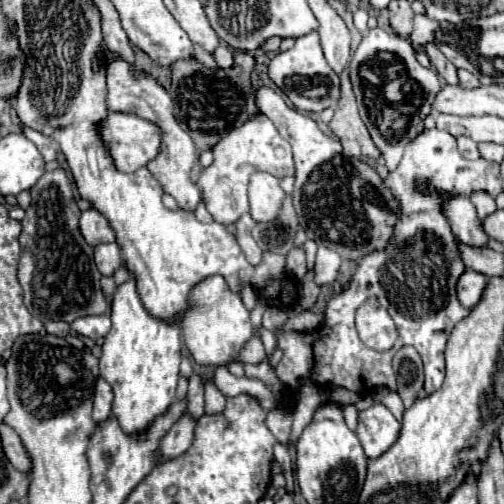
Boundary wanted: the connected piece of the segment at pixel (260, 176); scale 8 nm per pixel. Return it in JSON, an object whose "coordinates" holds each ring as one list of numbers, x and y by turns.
{"coordinates":[[258,172,250,178,248,198,250,198,250,216,256,222,272,222,280,216,284,204,284,192,278,186,278,178,266,172]]}

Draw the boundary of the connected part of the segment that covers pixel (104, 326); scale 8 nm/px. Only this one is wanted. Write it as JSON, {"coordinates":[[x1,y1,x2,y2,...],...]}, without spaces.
{"coordinates":[[102,314,102,316,84,316,72,322,72,330,76,330,78,334,90,338,90,340,98,340,102,336,106,336,110,332,110,316]]}

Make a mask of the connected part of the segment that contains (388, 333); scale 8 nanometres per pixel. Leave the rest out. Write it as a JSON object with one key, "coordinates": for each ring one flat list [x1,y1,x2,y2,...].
{"coordinates":[[368,298,356,312,356,329,360,334,360,340,378,350,390,350,396,342,396,326,392,318,386,314,386,310,378,304,376,298]]}

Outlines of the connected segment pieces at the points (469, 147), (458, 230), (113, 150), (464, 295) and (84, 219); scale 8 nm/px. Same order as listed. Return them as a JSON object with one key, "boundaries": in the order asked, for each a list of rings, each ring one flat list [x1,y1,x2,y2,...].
{"boundaries":[[[458,136,456,138,458,140,458,150,460,150,460,154,464,156,464,158,478,158,480,154,478,154,478,144,472,140,472,138,468,138,468,136]],[[464,196,450,198,444,206,444,212,450,220,452,232,462,244,474,248,484,248,488,244,488,234,482,228,482,220,478,218,476,208,468,198]],[[126,112,108,114,108,118,104,122,102,138,108,144,110,156,114,158,114,164,120,172,136,172,138,168,148,166,148,162,158,156,160,144,162,144,162,132,156,124,152,124,150,120,144,120,136,114,126,114]],[[466,270,458,282,458,300,464,308,472,310,484,296,484,288,488,284,488,278,480,272]],[[94,208,82,212,82,216,80,216,80,232,82,232,82,236,86,238,86,242,90,246,116,240,116,234,114,234,110,222,106,220,106,216,100,214]]]}

